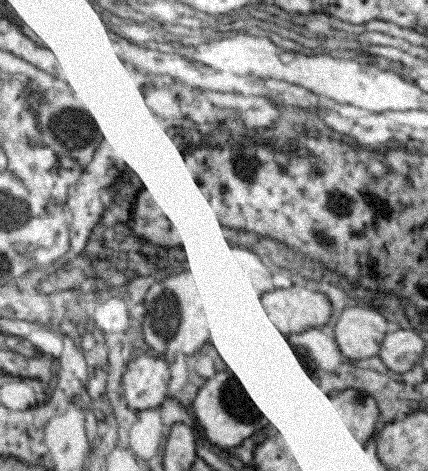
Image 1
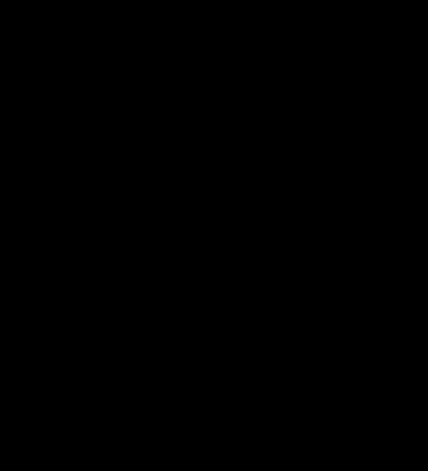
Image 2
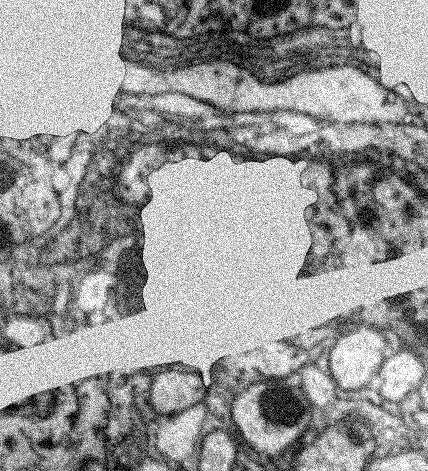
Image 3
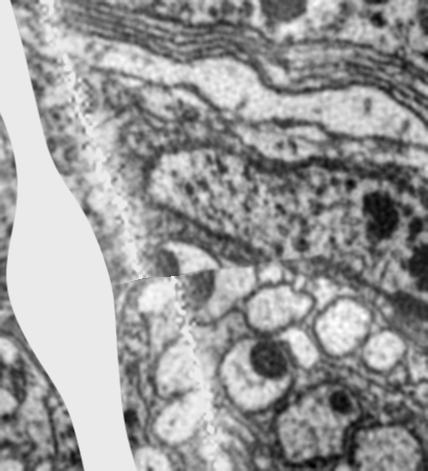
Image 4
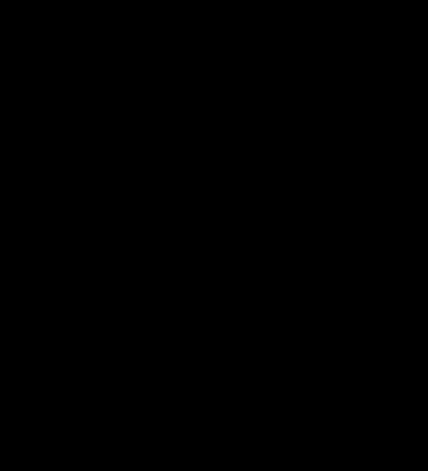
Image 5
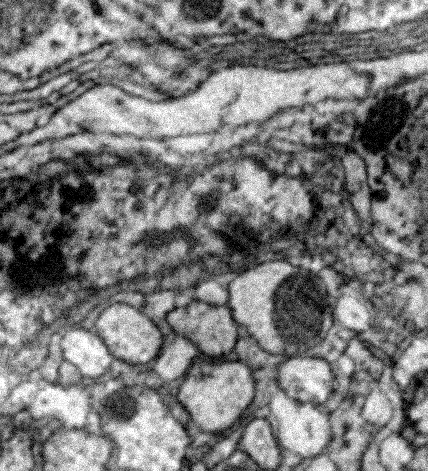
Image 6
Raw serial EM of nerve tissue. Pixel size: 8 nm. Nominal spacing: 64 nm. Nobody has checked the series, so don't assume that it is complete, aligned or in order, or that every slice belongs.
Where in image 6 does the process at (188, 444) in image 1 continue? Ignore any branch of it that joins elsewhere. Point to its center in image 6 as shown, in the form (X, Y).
(257, 441)

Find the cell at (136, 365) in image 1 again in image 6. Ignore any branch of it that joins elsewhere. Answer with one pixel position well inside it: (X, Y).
(309, 379)

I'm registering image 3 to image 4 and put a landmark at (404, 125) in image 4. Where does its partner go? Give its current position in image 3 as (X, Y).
(379, 107)

